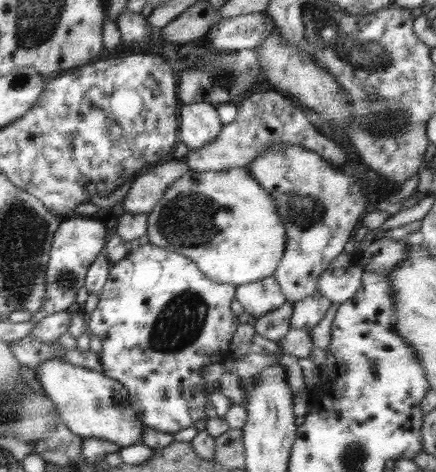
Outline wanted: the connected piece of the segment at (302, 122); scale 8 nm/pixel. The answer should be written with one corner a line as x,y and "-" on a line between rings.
267,90
247,96
238,107
235,121
224,125
216,141
202,149
189,151
185,162
195,172
222,171
235,167
249,168
251,161
263,156
274,144
281,146
299,146
314,152
325,159
330,166
343,166
347,163
347,151
339,143
321,135
309,122
306,110
297,105
281,91

